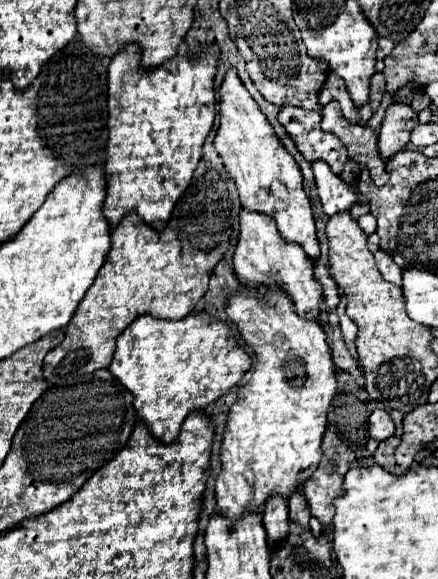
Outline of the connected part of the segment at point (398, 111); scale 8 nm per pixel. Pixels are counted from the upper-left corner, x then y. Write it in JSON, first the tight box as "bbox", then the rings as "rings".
{"bbox":[379,102,417,158],"rings":[[[393,102],[385,110],[385,118],[379,128],[379,154],[381,158],[393,156],[393,152],[399,152],[407,146],[409,134],[417,122],[417,112],[411,110],[411,106]]]}

